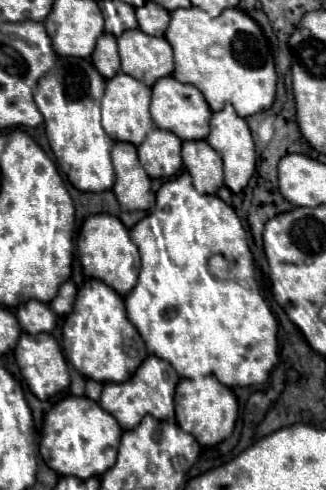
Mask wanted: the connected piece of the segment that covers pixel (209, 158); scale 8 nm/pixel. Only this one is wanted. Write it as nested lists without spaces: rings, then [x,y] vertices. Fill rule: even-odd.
[[[205,140],[183,142],[183,166],[201,194],[215,194],[223,186],[223,162]]]

